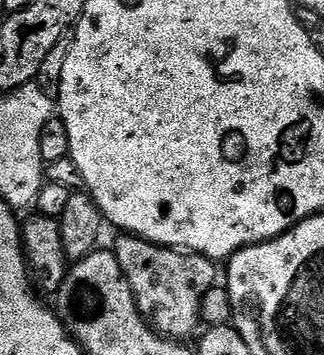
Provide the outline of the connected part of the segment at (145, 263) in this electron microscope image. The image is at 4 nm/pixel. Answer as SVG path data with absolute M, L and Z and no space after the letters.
M117 235L114 251L122 274L130 282L140 315L169 338L188 338L196 327L201 327L200 303L206 290L217 283L217 265L208 257L178 248L164 248L140 236Z

